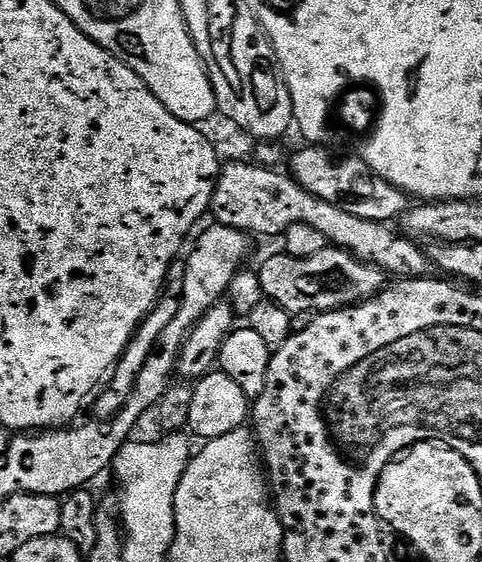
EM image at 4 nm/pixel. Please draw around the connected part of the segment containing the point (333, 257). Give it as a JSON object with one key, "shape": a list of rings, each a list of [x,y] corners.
{"shape":[[[329,247],[309,259],[297,259],[280,255],[271,257],[257,272],[261,279],[263,296],[268,301],[276,301],[281,308],[293,315],[318,315],[332,313],[334,309],[350,309],[361,301],[370,301],[385,288],[385,274],[376,265],[366,265],[358,261],[352,253],[344,249]]]}

